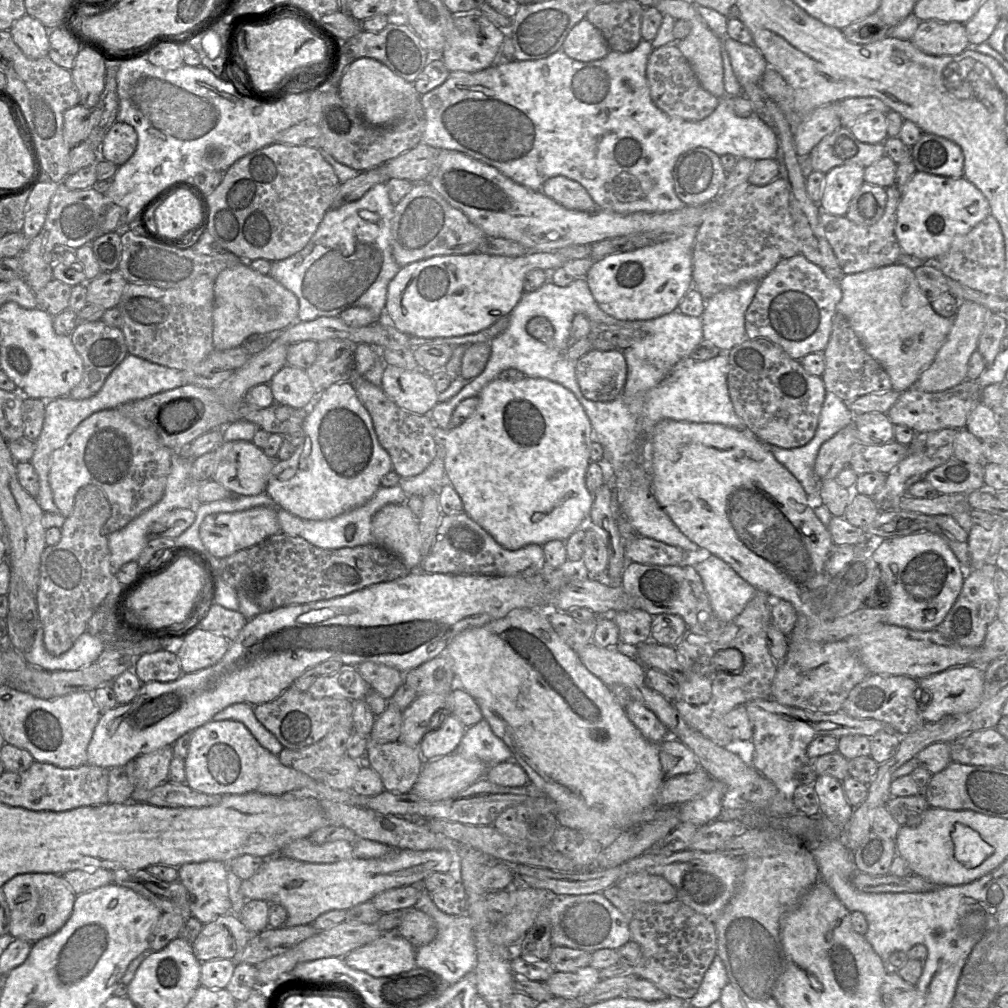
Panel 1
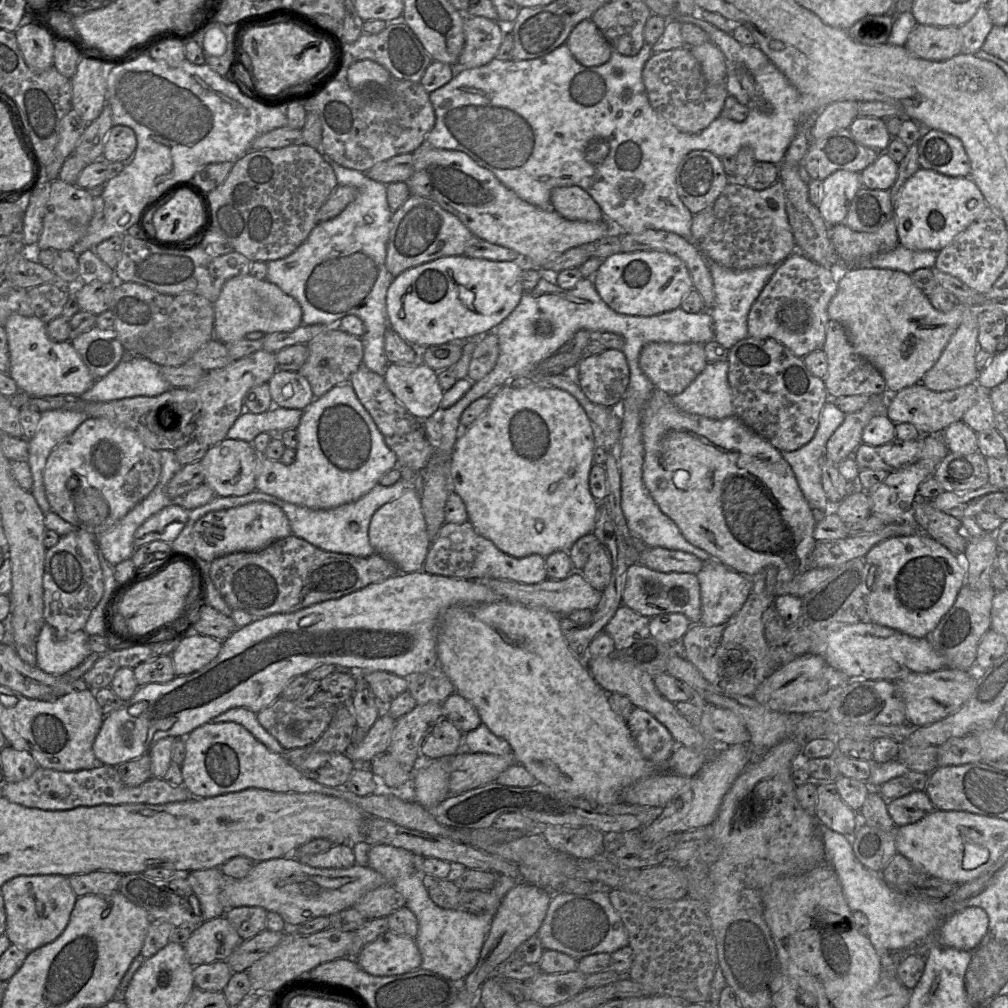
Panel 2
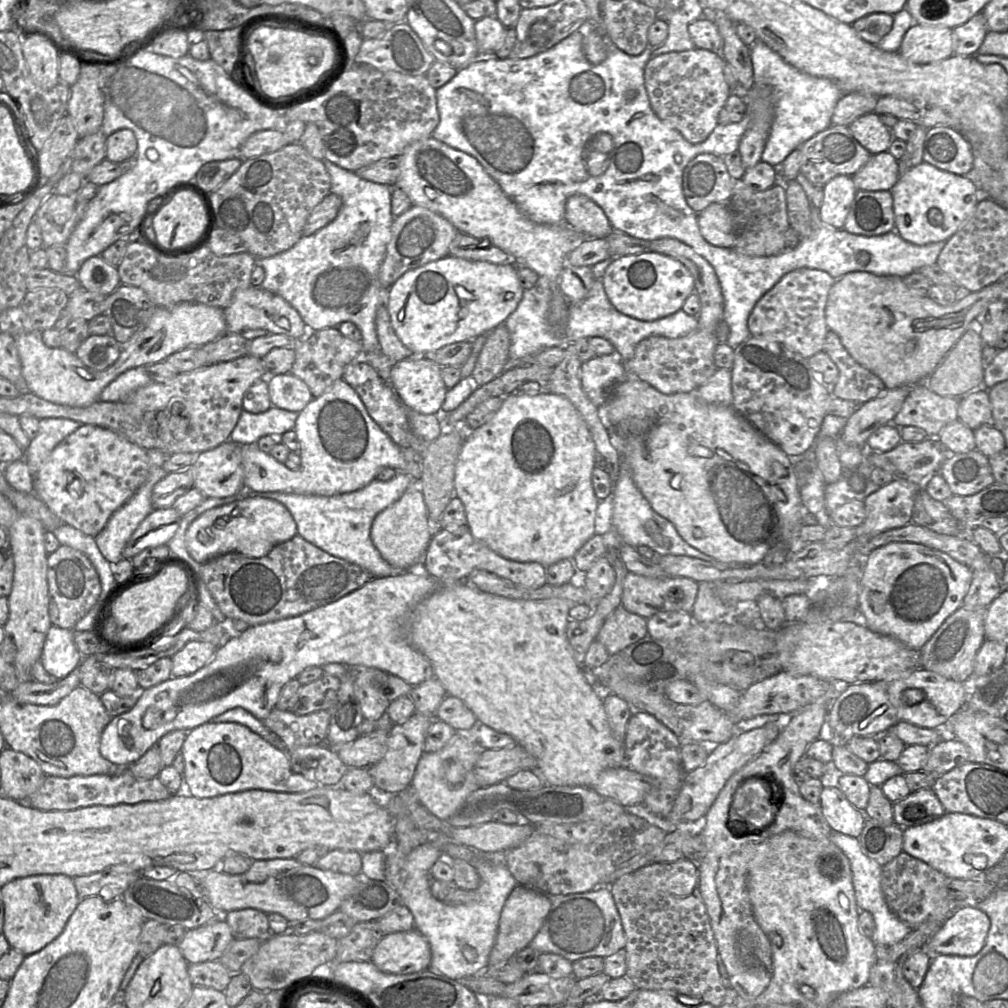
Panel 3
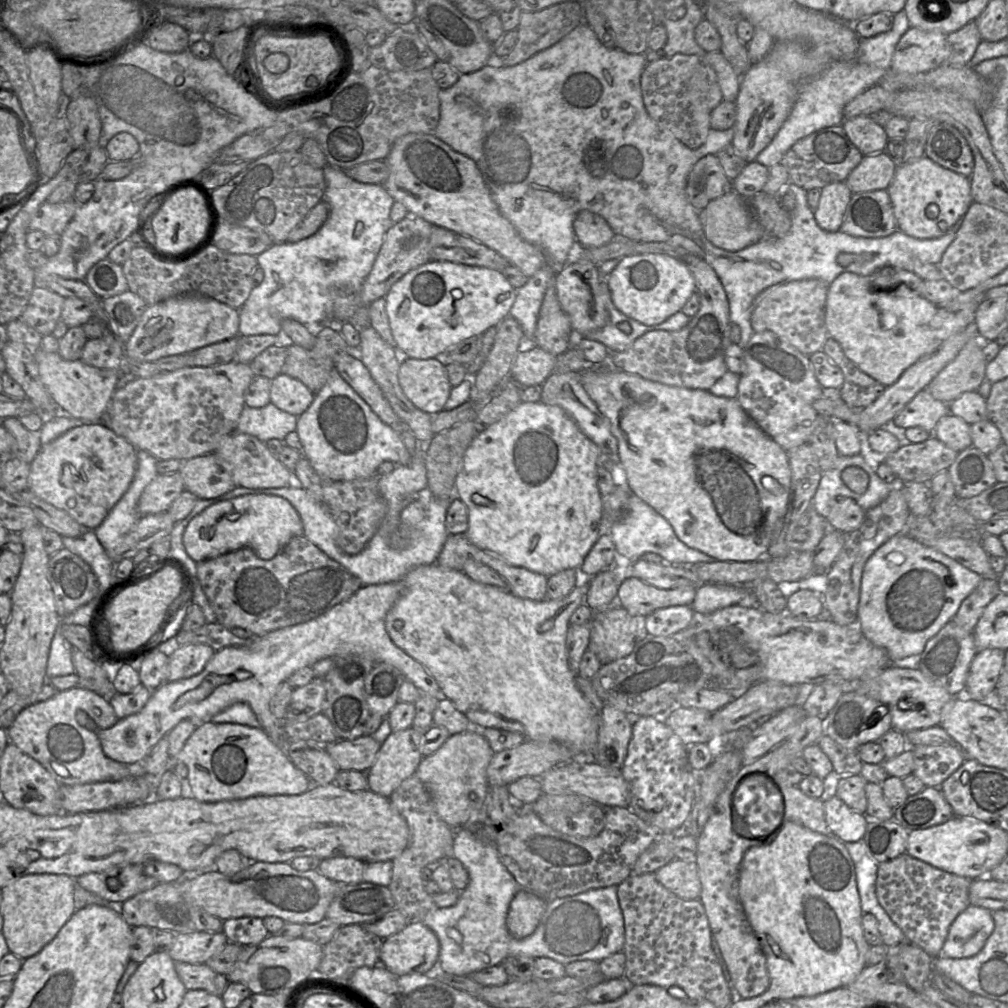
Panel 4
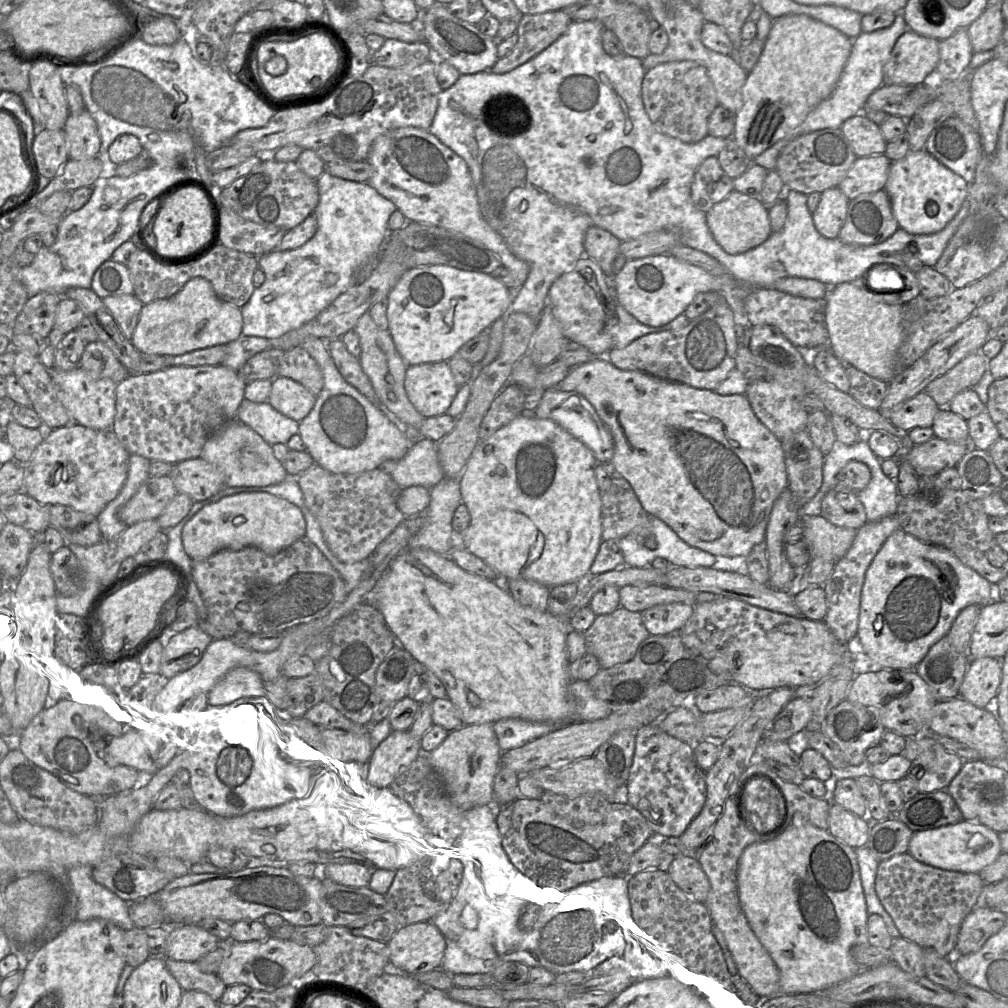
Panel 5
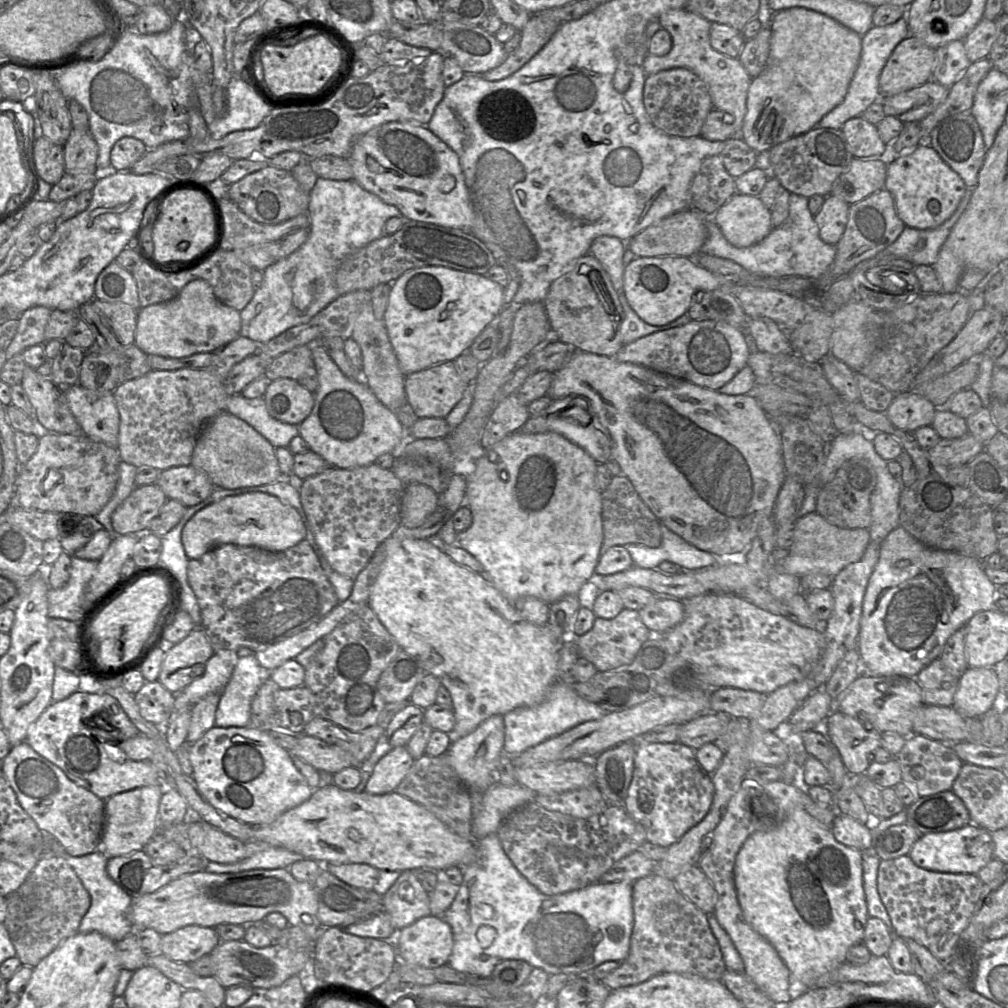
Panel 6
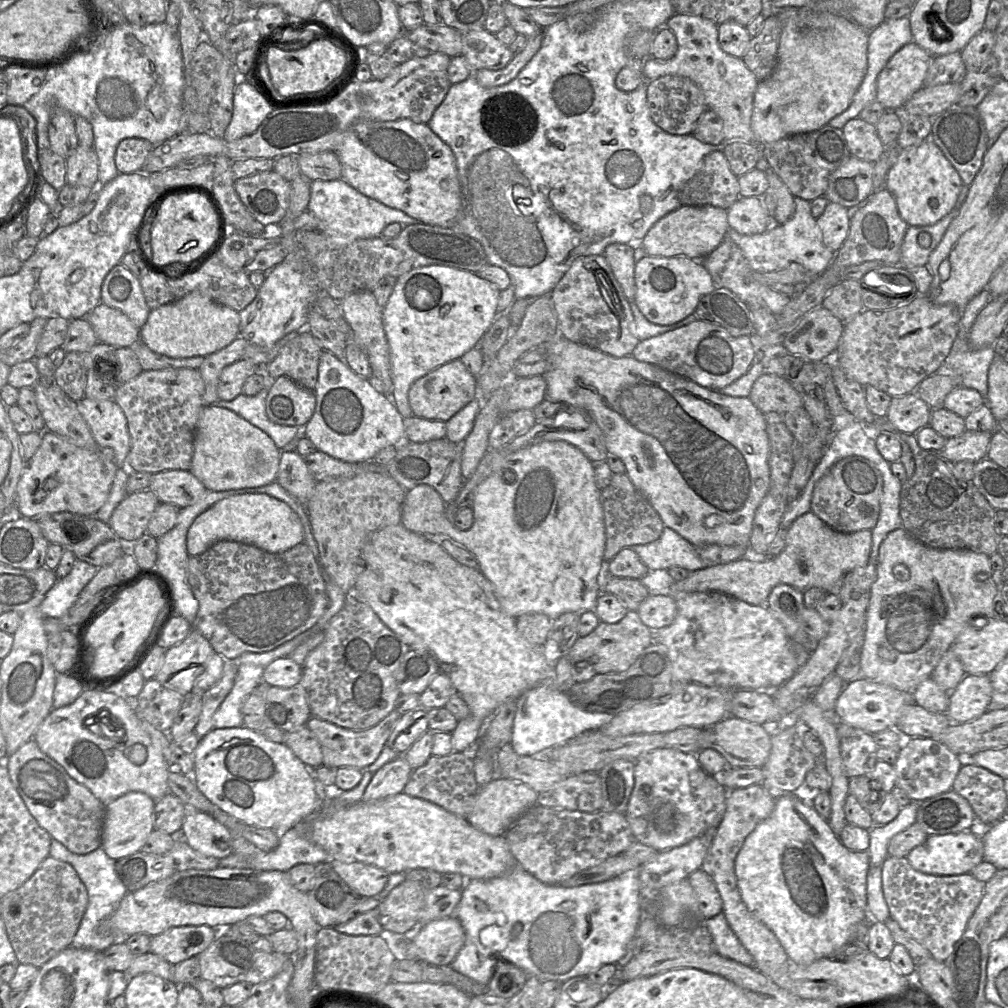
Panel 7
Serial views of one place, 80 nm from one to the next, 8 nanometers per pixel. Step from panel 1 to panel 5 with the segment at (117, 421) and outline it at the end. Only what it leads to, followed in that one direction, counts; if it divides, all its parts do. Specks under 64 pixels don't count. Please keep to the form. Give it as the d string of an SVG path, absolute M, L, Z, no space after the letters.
M74 422L46 430L43 442L24 465L23 491L42 505L63 505L97 517L122 489L130 455L112 430L92 429Z

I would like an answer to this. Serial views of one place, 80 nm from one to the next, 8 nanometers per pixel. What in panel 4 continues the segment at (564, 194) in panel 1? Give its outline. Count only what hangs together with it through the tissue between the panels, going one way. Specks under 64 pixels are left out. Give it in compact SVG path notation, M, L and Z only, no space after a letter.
M582 210L576 215L573 229L576 240L584 248L604 246L615 238L607 221L589 210Z

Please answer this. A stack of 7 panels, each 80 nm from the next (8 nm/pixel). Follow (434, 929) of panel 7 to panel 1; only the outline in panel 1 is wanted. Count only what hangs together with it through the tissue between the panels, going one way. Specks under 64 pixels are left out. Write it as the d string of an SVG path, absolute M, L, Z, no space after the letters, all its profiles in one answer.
M383 932L375 941L345 957L350 967L373 977L389 977L416 967L416 948L397 932Z

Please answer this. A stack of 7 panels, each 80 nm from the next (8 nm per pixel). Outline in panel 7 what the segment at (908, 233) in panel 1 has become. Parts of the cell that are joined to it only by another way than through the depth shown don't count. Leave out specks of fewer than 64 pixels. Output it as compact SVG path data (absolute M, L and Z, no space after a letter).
M928 138L896 152L885 188L894 196L899 215L909 226L927 226L935 224L953 209L963 184L956 169Z

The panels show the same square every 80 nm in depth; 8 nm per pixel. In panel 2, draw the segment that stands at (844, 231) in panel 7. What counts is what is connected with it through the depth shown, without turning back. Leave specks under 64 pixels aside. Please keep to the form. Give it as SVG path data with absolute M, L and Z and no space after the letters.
M838 170L823 181L819 211L828 225L844 223L850 205L862 186L858 172Z

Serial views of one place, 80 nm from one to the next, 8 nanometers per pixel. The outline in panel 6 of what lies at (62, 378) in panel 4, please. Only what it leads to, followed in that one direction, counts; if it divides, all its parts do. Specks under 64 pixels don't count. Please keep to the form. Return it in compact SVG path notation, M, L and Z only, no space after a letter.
M80 384L63 392L83 434L117 448L120 416L113 392L96 392Z

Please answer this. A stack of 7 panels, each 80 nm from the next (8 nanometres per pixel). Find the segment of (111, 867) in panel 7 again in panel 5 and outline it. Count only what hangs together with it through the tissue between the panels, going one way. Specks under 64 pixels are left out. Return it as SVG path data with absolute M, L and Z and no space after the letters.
M81 865L67 872L70 889L77 898L76 920L103 919L124 931L135 927L129 916L130 903L122 900L93 879L94 867Z

